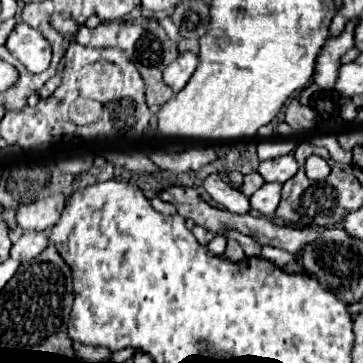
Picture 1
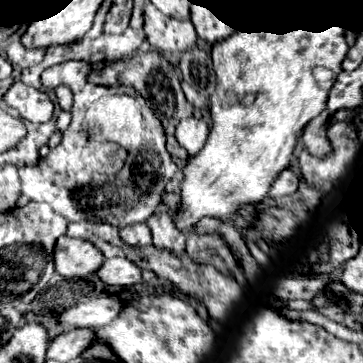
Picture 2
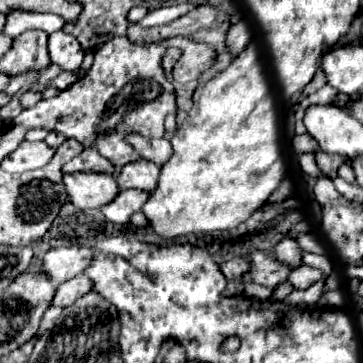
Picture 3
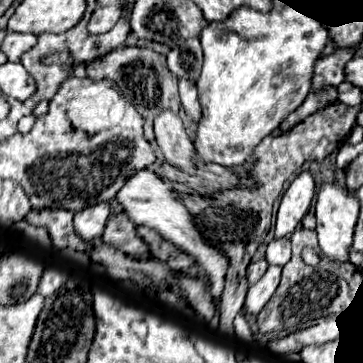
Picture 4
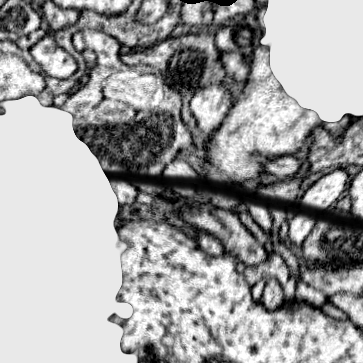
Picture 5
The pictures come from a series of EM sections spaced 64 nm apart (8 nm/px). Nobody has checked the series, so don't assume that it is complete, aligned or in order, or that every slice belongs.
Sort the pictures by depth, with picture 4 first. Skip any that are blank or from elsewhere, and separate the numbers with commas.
4, 5, 2, 1, 3

